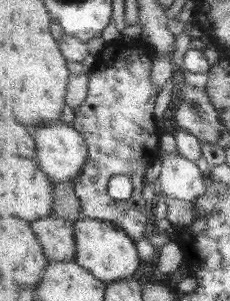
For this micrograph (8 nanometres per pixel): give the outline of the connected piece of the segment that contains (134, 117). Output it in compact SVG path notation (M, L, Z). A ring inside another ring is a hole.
M131 43L105 46L98 56L91 76L87 99L75 111L74 129L83 134L89 146L89 159L74 183L81 200L84 217L113 223L136 242L147 239L149 227L148 201L143 198L145 173L161 159L161 131L155 120L155 101L159 89L151 83L154 53L151 49L131 49ZM118 175L128 175L135 181L134 198L117 201L109 195L109 181Z

